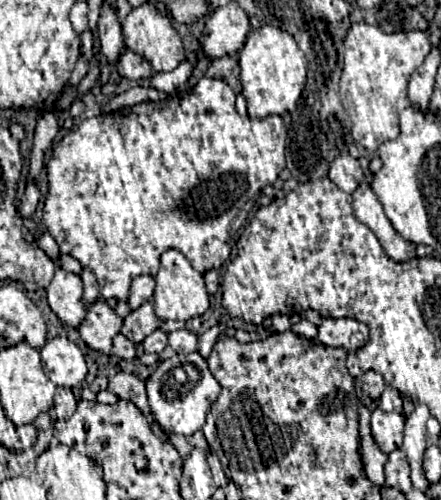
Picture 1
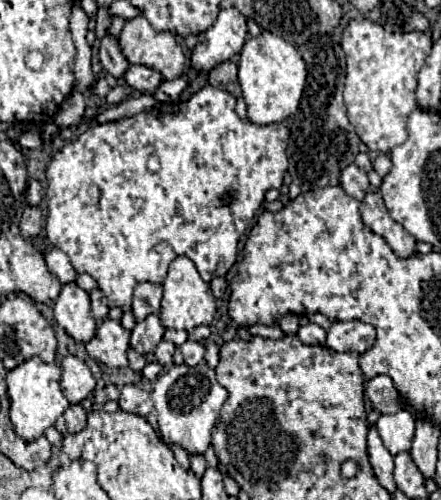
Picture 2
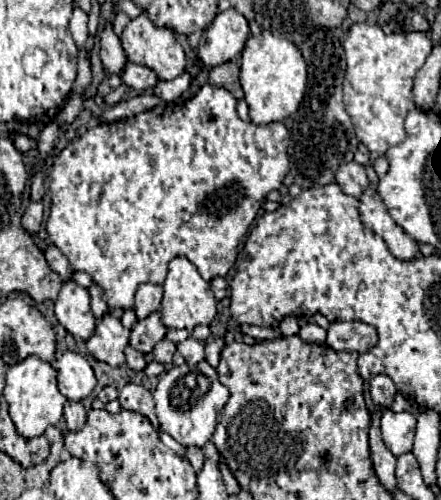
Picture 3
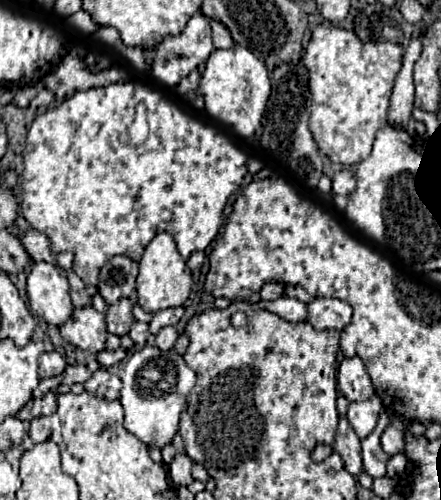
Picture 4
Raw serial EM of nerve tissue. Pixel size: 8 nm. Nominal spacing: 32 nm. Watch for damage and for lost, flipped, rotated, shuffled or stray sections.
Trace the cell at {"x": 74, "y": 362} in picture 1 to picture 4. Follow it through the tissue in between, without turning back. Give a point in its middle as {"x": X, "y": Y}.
{"x": 50, "y": 365}

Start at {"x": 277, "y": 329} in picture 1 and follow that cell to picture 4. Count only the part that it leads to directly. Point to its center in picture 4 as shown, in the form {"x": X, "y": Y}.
{"x": 271, "y": 291}

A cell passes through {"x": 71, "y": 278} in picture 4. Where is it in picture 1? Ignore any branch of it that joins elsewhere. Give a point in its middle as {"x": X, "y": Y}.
{"x": 90, "y": 290}

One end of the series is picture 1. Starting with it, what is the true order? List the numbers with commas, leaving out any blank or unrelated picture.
1, 3, 2, 4

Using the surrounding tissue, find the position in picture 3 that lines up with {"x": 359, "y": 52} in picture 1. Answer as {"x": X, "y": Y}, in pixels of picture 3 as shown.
{"x": 360, "y": 55}

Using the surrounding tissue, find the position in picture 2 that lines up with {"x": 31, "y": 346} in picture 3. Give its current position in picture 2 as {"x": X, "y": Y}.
{"x": 31, "y": 346}

